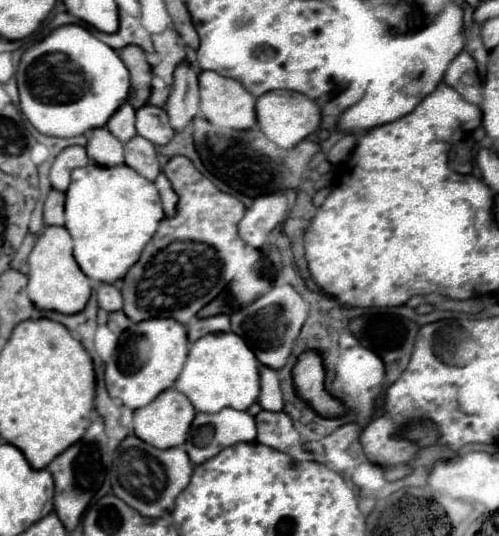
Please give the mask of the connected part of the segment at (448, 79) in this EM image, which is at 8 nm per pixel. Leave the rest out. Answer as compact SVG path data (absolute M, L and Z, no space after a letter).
M461 51L451 61L451 65L445 71L443 83L457 89L457 93L461 93L461 97L465 97L469 103L481 103L481 77L473 57L467 51Z

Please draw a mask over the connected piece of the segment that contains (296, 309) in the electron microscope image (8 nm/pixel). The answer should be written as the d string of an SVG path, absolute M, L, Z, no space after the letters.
M291 285L273 287L267 295L231 315L231 331L245 339L245 343L249 345L249 349L253 349L261 365L281 369L287 363L287 357L291 355L293 343L307 319L307 313L309 303L305 303L303 297Z

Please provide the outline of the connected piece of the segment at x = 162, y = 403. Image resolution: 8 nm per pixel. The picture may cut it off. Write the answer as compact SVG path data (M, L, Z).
M167 389L155 401L151 401L149 405L145 405L133 413L135 435L141 437L141 441L149 441L149 445L157 445L157 449L171 449L171 447L183 445L195 413L197 413L195 407L181 391Z

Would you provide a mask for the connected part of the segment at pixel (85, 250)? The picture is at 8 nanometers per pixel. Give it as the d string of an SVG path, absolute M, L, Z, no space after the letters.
M87 165L71 173L71 185L65 193L65 227L73 237L75 261L79 263L81 271L93 281L113 285L115 281L123 279L125 273L139 261L143 247L151 241L163 217L165 213L161 207L157 187L151 181L145 181L145 177L141 177L127 165L119 167Z

